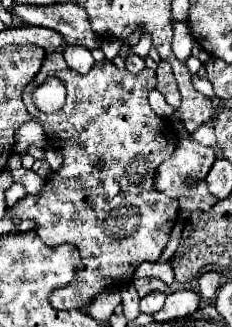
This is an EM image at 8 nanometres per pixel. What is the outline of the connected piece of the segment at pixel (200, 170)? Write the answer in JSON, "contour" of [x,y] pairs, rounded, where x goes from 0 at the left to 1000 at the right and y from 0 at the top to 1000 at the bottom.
{"contour":[[[832,422],[772,428],[746,477],[685,508],[668,538],[668,569],[720,599],[772,606],[797,593],[789,550],[806,538],[841,550],[875,550],[909,520],[918,495],[927,495],[918,453],[892,453],[841,434]]]}

